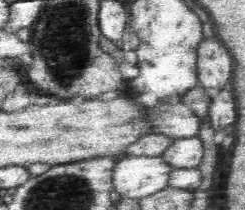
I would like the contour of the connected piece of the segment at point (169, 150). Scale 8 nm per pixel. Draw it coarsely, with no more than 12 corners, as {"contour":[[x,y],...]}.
{"contour":[[197,135],[172,138],[159,158],[173,168],[197,167]]}

